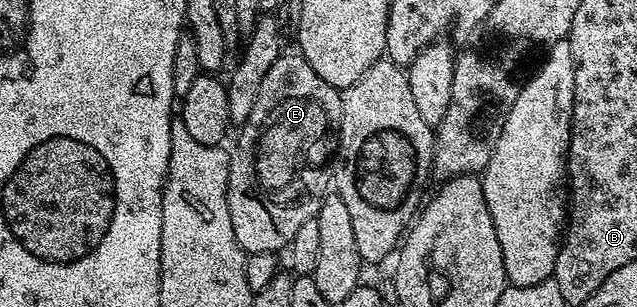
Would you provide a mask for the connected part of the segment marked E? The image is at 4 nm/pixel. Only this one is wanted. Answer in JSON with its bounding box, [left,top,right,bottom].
[228,52,342,254]

